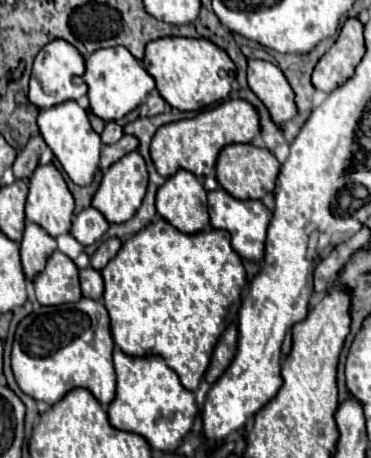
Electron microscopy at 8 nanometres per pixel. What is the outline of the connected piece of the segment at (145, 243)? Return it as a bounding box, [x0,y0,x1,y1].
[101,217,247,391]

